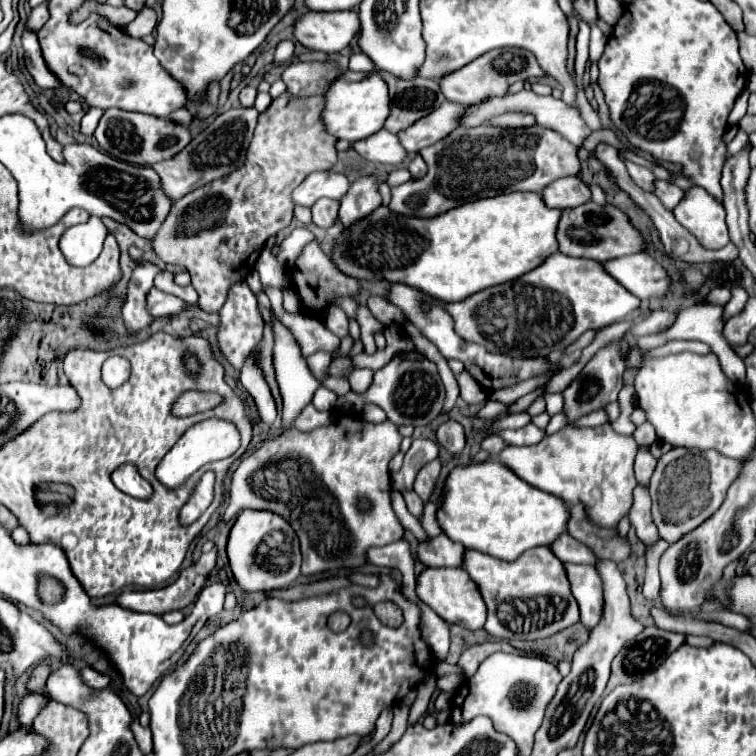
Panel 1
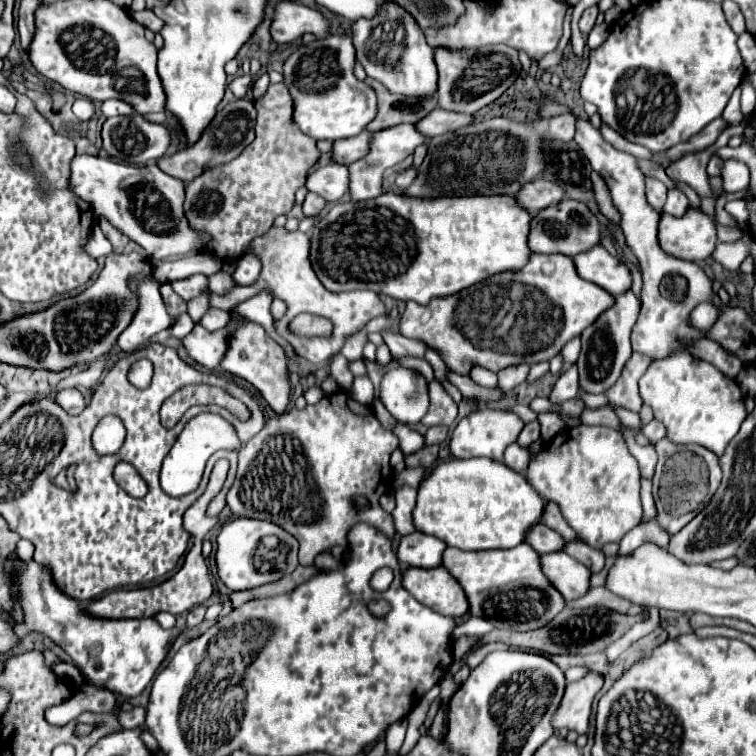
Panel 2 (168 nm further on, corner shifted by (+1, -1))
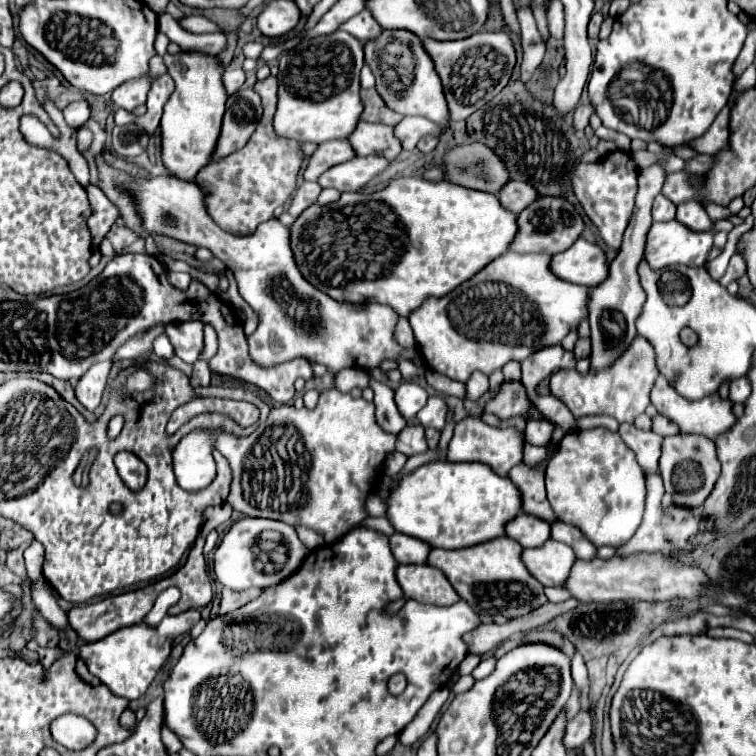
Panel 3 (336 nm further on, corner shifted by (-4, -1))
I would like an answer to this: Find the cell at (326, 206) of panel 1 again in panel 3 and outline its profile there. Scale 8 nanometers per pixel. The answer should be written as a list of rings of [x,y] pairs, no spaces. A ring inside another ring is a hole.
[[[303,181],[303,183],[297,187],[297,191],[295,191],[295,195],[293,195],[291,205],[289,205],[287,211],[289,211],[293,217],[299,217],[311,203],[317,201],[319,193],[321,193],[321,187],[319,187],[317,183]]]

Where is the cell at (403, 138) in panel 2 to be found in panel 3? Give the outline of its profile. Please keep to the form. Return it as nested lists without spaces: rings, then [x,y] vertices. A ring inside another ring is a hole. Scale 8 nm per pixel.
[[[359,123],[351,139],[347,139],[357,155],[371,155],[383,153],[393,159],[395,153],[401,153],[401,143],[395,141],[393,127],[379,125],[379,123]]]

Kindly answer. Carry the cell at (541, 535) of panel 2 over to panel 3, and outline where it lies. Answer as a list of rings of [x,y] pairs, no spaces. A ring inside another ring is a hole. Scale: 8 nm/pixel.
[[[521,513],[507,523],[507,537],[515,539],[521,547],[541,547],[551,537],[551,527],[539,517]]]

